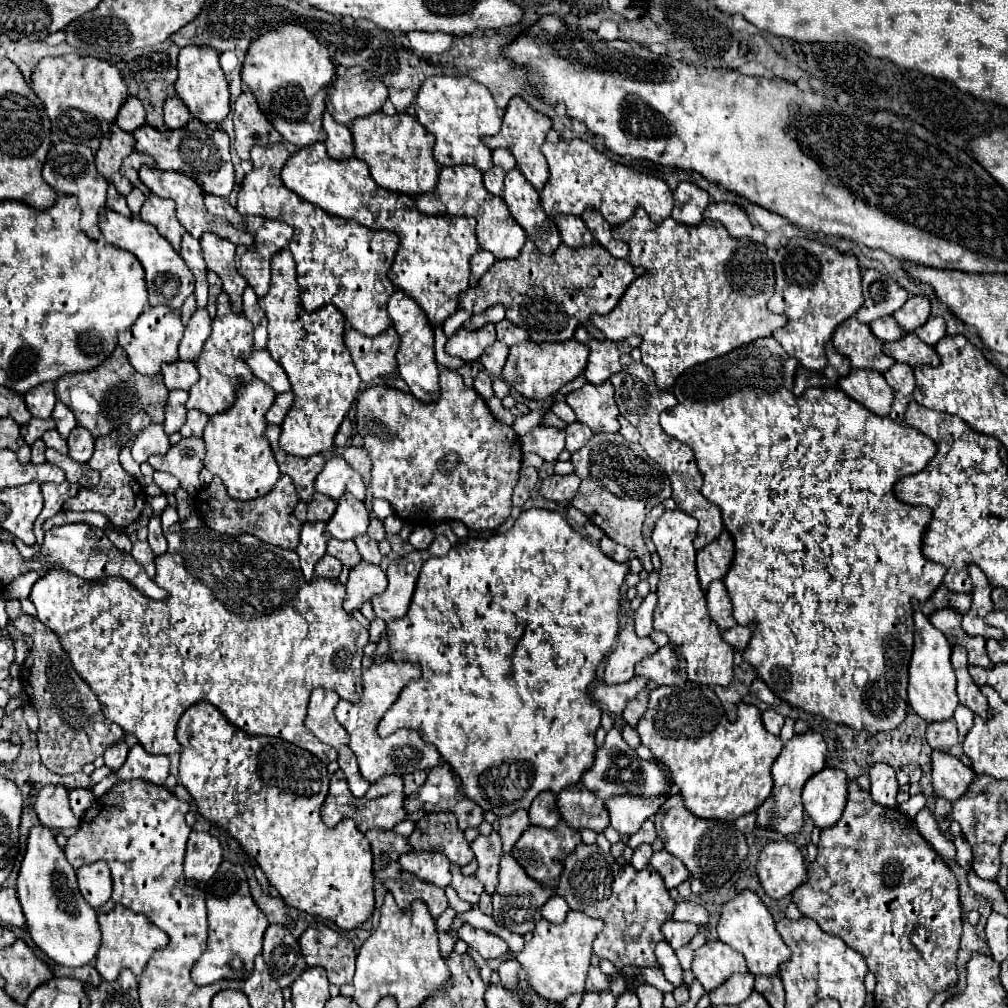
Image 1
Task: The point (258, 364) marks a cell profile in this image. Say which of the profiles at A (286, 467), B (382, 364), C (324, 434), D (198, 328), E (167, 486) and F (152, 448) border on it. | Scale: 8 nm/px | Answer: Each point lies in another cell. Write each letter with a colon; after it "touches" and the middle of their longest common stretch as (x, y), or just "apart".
A: apart
B: apart
C: touches (281, 366)
D: apart
E: apart
F: apart

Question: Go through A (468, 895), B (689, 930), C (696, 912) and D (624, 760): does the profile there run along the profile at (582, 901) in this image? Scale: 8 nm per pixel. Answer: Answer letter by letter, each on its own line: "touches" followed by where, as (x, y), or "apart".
A: apart
B: touches (661, 925)
C: touches (674, 909)
D: apart

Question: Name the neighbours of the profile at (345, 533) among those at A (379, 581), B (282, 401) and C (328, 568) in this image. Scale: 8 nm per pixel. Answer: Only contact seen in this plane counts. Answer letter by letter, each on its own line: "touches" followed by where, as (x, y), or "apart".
A: apart
B: apart
C: apart

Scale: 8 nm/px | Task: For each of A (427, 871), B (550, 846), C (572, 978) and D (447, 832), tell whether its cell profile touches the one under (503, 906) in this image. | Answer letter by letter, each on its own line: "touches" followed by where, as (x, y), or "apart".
A: apart
B: touches (528, 874)
C: touches (536, 924)
D: apart

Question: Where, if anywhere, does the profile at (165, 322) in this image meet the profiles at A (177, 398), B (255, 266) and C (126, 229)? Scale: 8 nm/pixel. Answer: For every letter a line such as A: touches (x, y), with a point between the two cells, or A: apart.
A: apart
B: apart
C: touches (164, 305)

